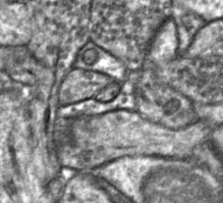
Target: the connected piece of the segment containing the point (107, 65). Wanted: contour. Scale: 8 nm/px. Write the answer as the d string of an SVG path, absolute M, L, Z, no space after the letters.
M92 41L87 42L79 51L74 68L101 72L122 83L130 72L124 62L103 50Z

